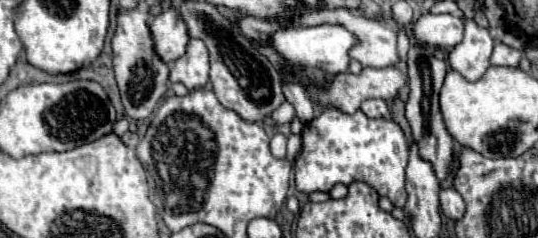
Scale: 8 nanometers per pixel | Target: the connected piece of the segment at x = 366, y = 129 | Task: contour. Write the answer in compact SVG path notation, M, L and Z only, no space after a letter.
M325 110L319 118L303 128L303 150L295 162L297 190L309 194L315 190L329 192L335 184L351 184L355 180L369 182L381 196L387 196L393 206L403 208L407 202L405 168L409 160L409 146L401 128L389 118L367 118L357 110L353 116L339 110Z

